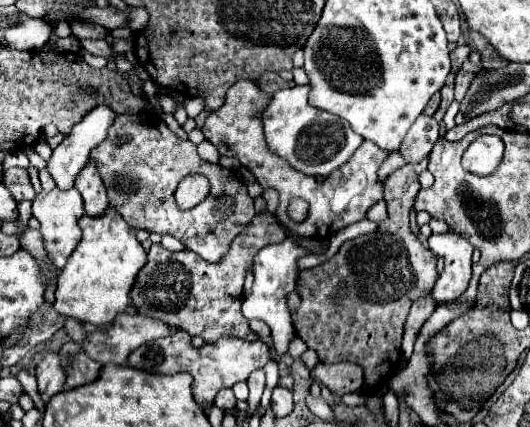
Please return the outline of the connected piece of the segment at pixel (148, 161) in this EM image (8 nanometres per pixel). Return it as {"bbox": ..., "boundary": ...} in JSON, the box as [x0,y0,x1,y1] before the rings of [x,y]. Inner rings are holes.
{"bbox":[91,112,255,262],"boundary":[[[155,112],[119,114],[107,138],[91,152],[91,158],[99,166],[101,180],[109,192],[109,204],[119,210],[129,226],[135,226],[135,230],[145,228],[149,232],[171,234],[207,262],[219,262],[219,258],[223,258],[231,248],[235,234],[255,218],[253,198],[247,194],[247,186],[237,178],[237,174],[199,158],[197,146],[175,136]],[[119,138],[125,138],[125,142],[117,144]],[[191,172],[207,174],[211,192],[201,204],[183,212],[177,208],[173,194],[181,178]],[[221,196],[233,198],[233,208],[225,218],[219,216]]]}

